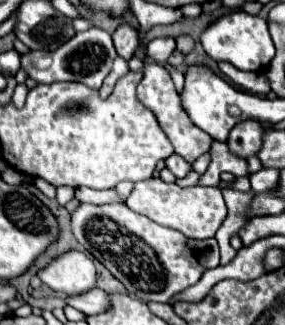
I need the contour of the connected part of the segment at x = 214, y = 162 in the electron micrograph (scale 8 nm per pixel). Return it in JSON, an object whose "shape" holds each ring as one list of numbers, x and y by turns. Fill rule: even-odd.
{"shape":[[213,141,211,149,209,149,209,155,211,155,209,169,201,175,197,185,213,185,215,187,219,183,219,175,225,173,225,171,235,175,235,177,247,175,247,161,243,157,237,157,237,155,229,153,225,143]]}

